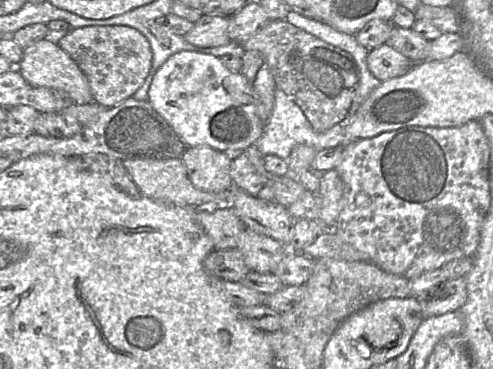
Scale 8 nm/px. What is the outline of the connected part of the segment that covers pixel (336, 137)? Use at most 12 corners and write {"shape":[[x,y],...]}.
{"shape":[[276,87],[256,141],[263,155],[287,159],[297,145],[316,152],[344,143],[345,120],[315,131]]}

